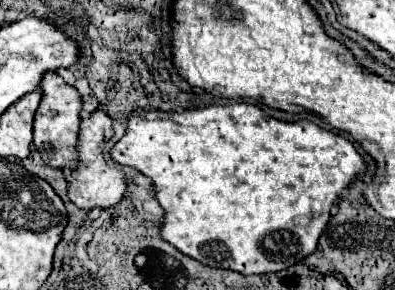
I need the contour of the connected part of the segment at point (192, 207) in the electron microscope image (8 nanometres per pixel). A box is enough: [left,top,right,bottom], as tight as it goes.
[109,102,365,274]

